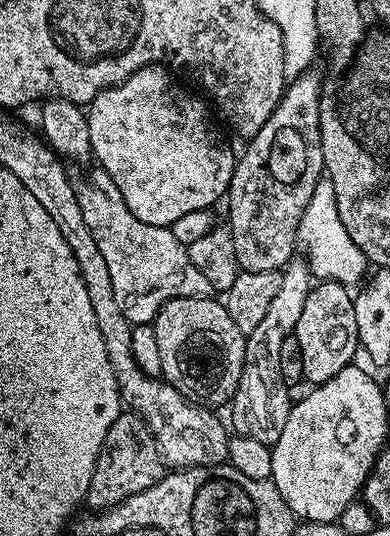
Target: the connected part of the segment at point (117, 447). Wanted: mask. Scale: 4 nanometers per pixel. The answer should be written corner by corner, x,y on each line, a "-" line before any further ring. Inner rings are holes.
124,411
112,423
104,439
104,445
101,446
100,453
97,455
92,479
86,490
85,506
88,505
87,508
92,511
114,507
128,496
150,489
165,474
165,463
162,462
162,455
146,422
134,412

